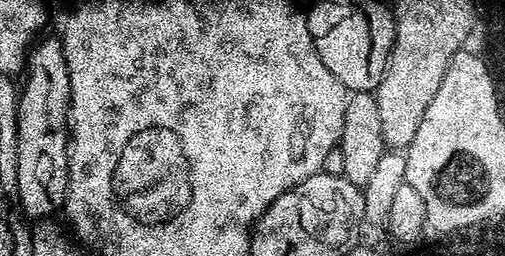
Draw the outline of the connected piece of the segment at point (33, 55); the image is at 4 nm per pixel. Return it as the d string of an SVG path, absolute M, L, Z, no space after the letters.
M59 37L53 39L40 38L27 53L25 64L25 74L22 76L21 90L18 92L19 108L16 109L17 125L17 200L23 206L23 211L27 215L32 215L32 220L43 221L55 210L62 208L67 201L67 178L69 177L69 165L71 164L71 152L69 150L69 112L71 109L71 86L69 85L69 69L65 65L65 53L63 52L62 41Z

